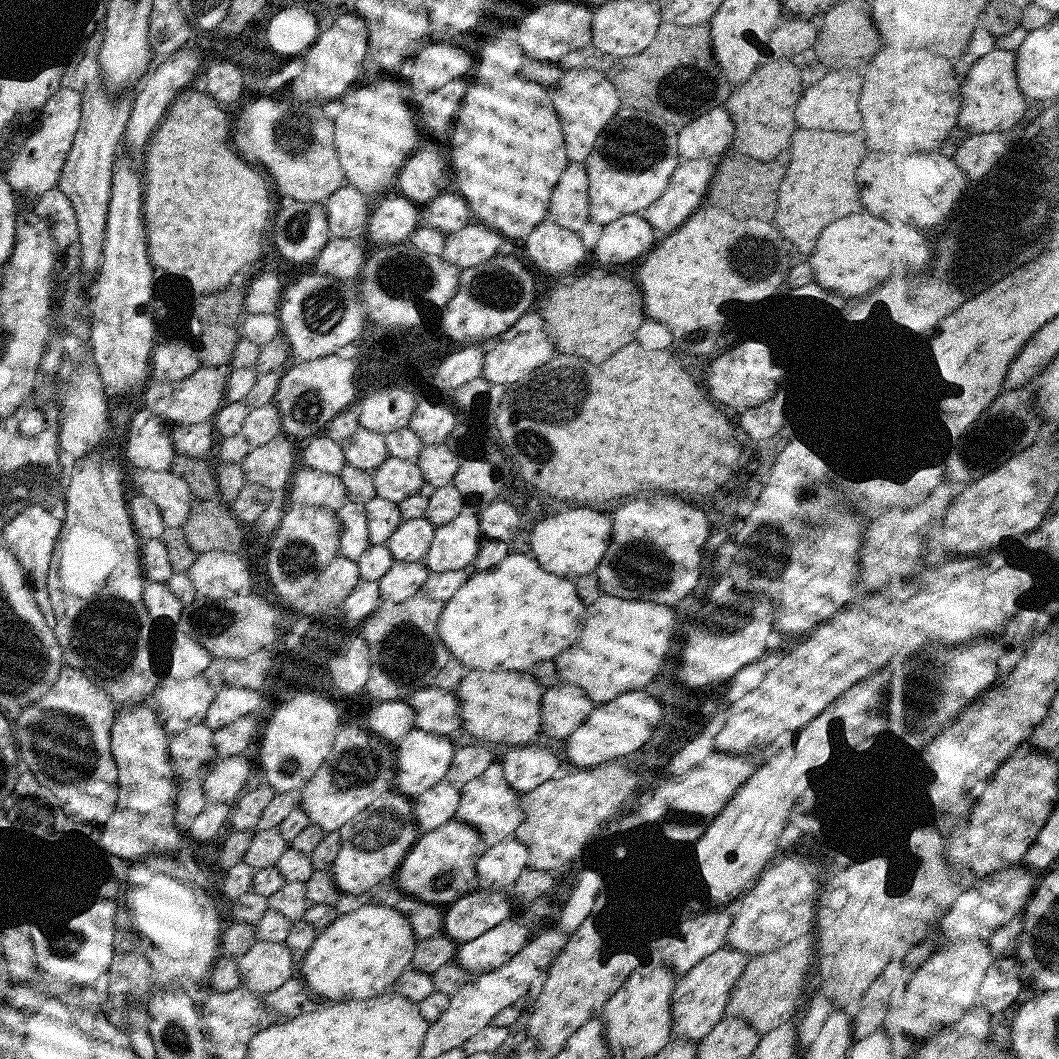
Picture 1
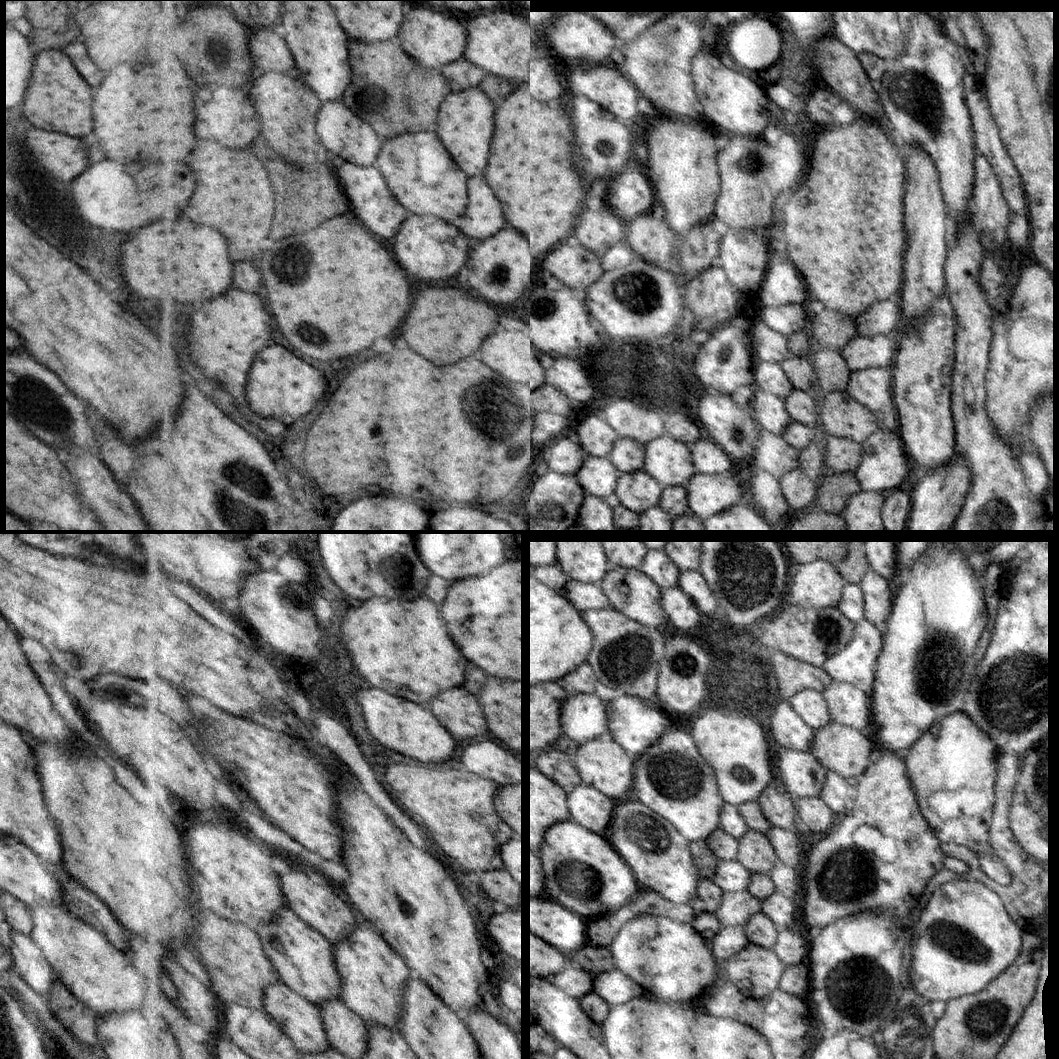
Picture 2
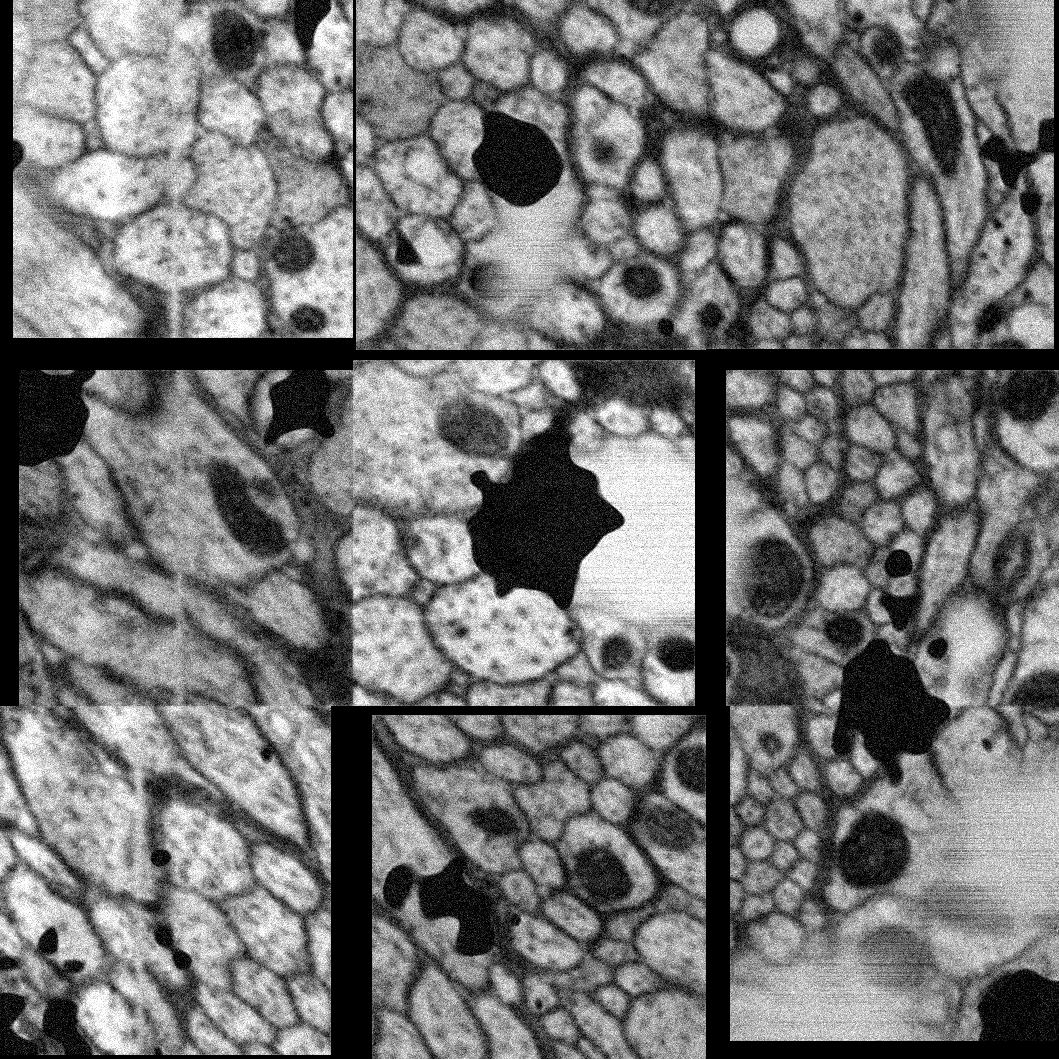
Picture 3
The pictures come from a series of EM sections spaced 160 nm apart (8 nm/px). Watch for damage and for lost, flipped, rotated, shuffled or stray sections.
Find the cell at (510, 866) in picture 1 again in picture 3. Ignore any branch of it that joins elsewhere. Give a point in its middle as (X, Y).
(544, 866)

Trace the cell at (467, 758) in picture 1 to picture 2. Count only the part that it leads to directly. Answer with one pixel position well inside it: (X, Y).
(558, 767)

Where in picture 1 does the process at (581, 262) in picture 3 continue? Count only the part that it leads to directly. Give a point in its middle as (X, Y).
(477, 243)

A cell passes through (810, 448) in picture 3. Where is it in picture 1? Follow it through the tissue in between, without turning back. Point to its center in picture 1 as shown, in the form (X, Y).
(271, 465)

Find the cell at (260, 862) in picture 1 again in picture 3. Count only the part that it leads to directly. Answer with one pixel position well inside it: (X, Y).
(781, 820)

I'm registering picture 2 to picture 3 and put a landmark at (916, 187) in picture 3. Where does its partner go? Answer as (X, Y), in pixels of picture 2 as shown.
(914, 202)

